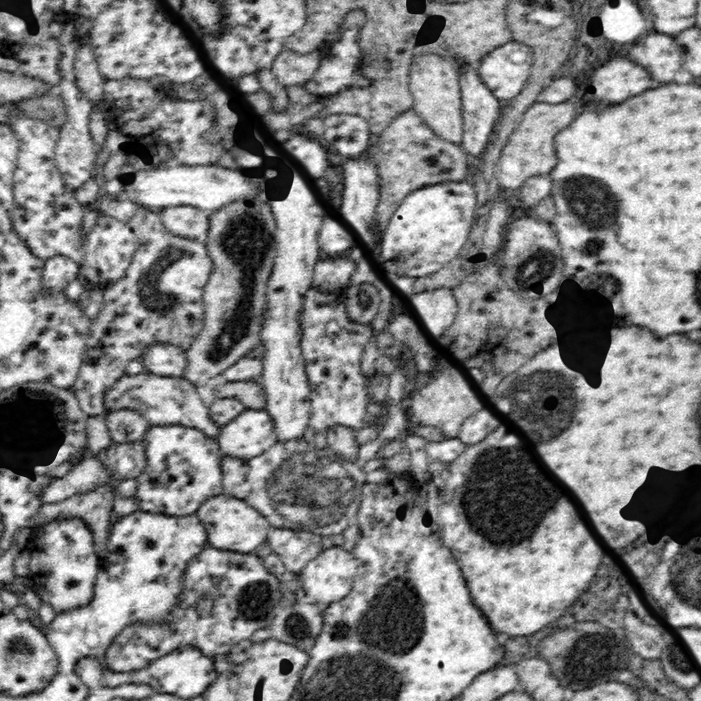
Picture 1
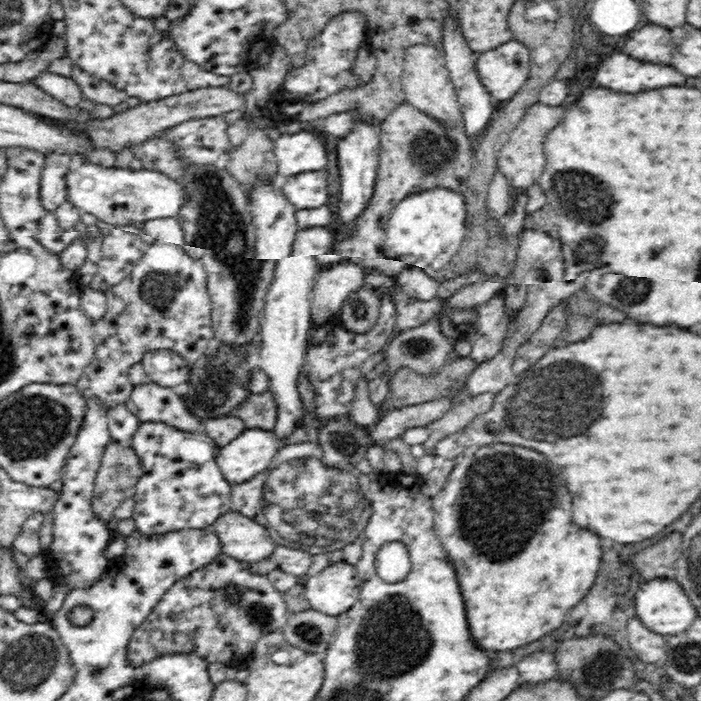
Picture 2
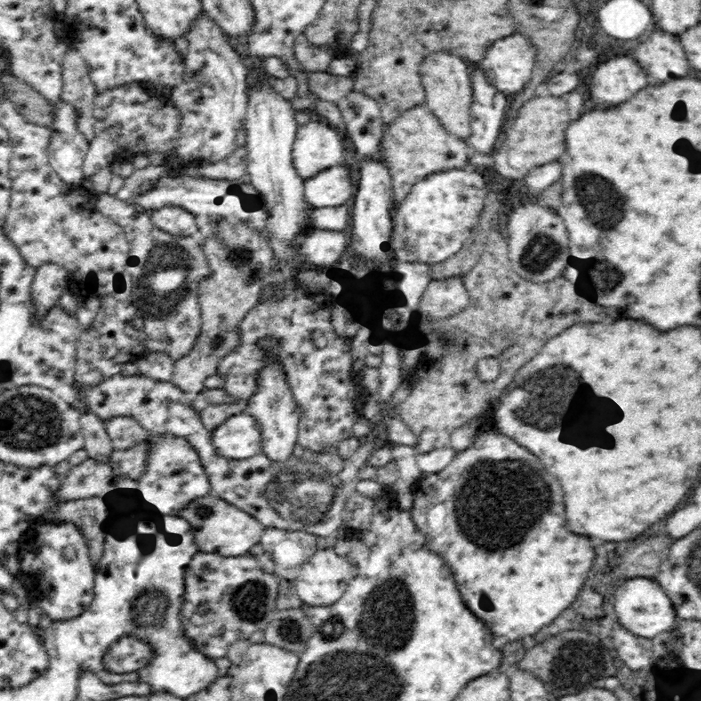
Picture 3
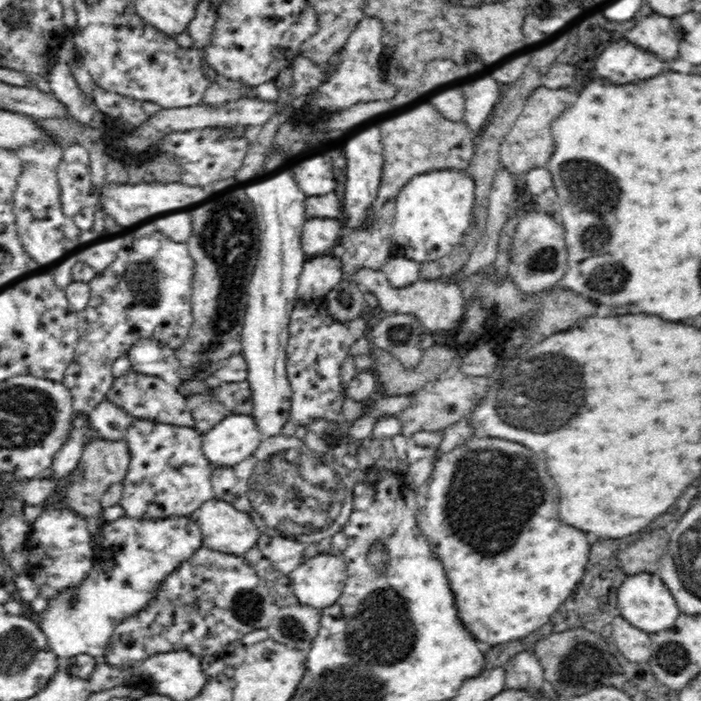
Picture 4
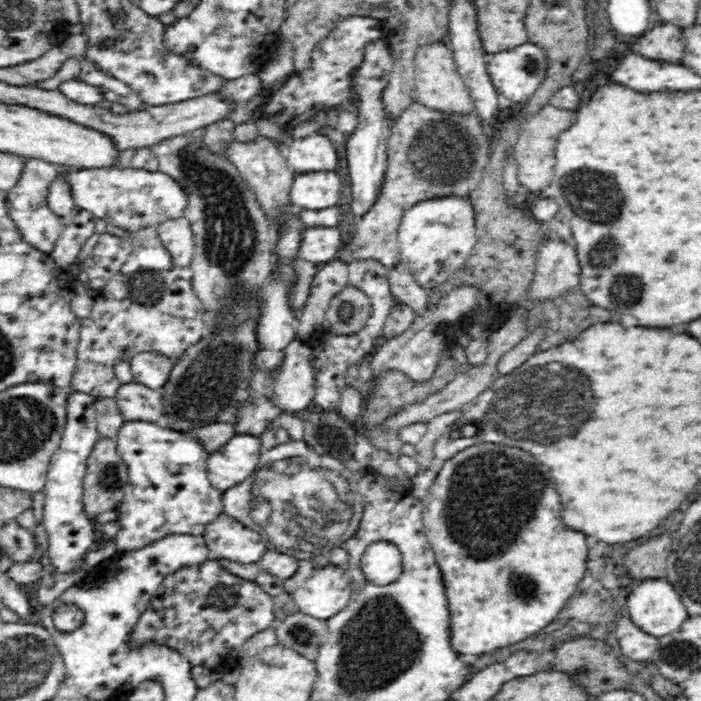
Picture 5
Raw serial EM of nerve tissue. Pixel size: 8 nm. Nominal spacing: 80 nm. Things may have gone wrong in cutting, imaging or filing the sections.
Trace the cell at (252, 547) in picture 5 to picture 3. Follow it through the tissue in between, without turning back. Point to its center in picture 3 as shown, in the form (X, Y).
(220, 528)

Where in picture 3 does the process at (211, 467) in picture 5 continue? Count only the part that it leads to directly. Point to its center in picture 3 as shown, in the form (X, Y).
(239, 437)

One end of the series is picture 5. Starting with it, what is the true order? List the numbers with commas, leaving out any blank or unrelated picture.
5, 2, 4, 1, 3

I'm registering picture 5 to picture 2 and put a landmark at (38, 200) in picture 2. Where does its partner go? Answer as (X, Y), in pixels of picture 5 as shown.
(50, 200)

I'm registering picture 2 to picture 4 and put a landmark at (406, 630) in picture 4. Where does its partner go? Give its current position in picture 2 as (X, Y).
(419, 632)

